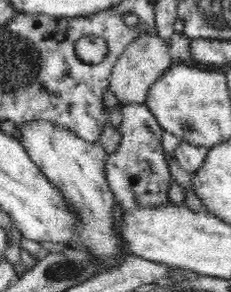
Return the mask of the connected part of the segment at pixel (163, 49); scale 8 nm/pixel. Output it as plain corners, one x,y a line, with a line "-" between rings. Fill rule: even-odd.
141,35
118,58
109,78
109,90
121,106
143,104
147,100
149,89
172,66
171,60
166,41
160,39
160,36

